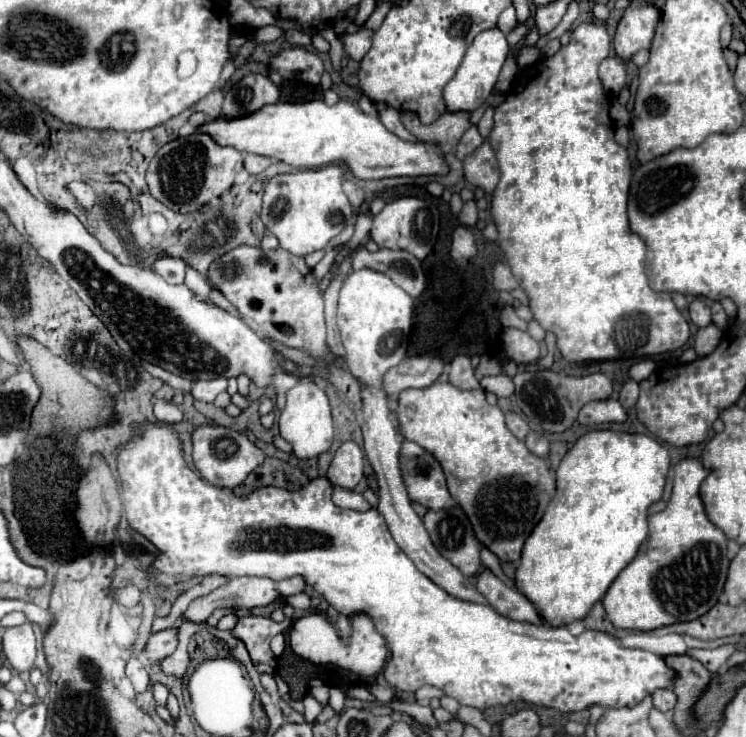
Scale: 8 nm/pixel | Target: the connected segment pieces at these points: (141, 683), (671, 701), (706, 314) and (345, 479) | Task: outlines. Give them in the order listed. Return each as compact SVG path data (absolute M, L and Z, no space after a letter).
M131 655L127 659L127 677L131 679L131 683L133 683L133 687L135 687L137 693L145 693L149 689L149 685L151 685L149 673L145 671L143 661L137 655Z
M657 689L653 693L653 707L659 709L659 711L667 713L667 711L671 711L675 707L675 703L677 703L677 697L675 697L675 693L671 689Z
M695 299L689 305L689 317L691 317L691 321L697 327L707 327L711 323L711 311L709 311L709 307L701 299Z
M345 441L337 451L329 465L327 479L331 487L353 489L363 477L363 451L357 443Z

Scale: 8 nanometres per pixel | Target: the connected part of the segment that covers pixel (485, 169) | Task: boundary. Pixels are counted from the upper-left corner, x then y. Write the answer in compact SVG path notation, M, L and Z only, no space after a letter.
M487 141L475 153L465 157L463 167L465 167L465 179L471 185L481 187L485 193L495 191L499 181L499 169L497 169L495 153Z

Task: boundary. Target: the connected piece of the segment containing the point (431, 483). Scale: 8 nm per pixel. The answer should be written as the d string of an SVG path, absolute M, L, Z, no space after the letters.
M403 441L399 467L411 501L431 511L455 507L455 501L445 483L443 469L429 451L413 441Z

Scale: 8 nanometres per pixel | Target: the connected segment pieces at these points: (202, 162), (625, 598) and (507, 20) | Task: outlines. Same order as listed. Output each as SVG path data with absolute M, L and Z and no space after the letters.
M195 131L189 137L179 137L165 143L151 159L147 169L147 185L151 195L175 213L191 213L201 209L213 197L227 191L237 173L243 169L243 153L235 147L217 145L207 133Z
M683 459L673 467L673 495L667 507L649 515L647 541L601 601L615 627L653 631L665 625L699 619L719 601L729 557L727 537L707 519L699 497L699 485L707 473L709 471L697 459Z
M511 5L509 9L505 9L497 21L497 27L503 31L503 33L509 33L511 29L515 29L517 25L517 15L515 15L515 7Z

